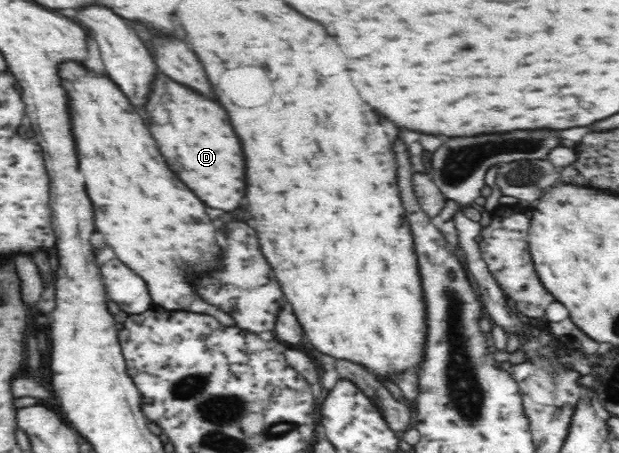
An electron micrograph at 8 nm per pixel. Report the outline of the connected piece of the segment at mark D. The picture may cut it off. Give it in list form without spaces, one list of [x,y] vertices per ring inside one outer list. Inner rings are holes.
[[[158,74],[154,92],[148,102],[148,112],[152,118],[152,134],[160,146],[160,152],[164,154],[168,166],[180,180],[186,182],[186,186],[210,208],[218,208],[222,212],[234,212],[242,206],[242,190],[246,190],[246,174],[242,174],[242,146],[238,146],[238,136],[234,130],[230,130],[230,122],[226,122],[226,110],[218,106],[216,102],[210,102],[196,92],[176,84],[164,74]]]

